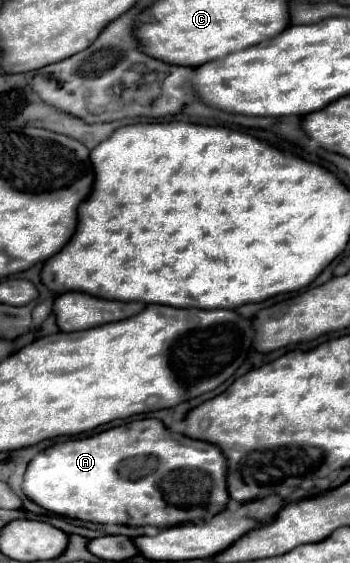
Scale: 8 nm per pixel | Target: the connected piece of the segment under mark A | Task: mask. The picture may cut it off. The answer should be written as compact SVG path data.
M137 419L91 437L53 443L31 459L21 489L29 501L63 517L91 523L155 527L209 519L225 507L229 497L225 489L225 457L221 449L205 441L189 439L181 433L171 433L159 419Z

